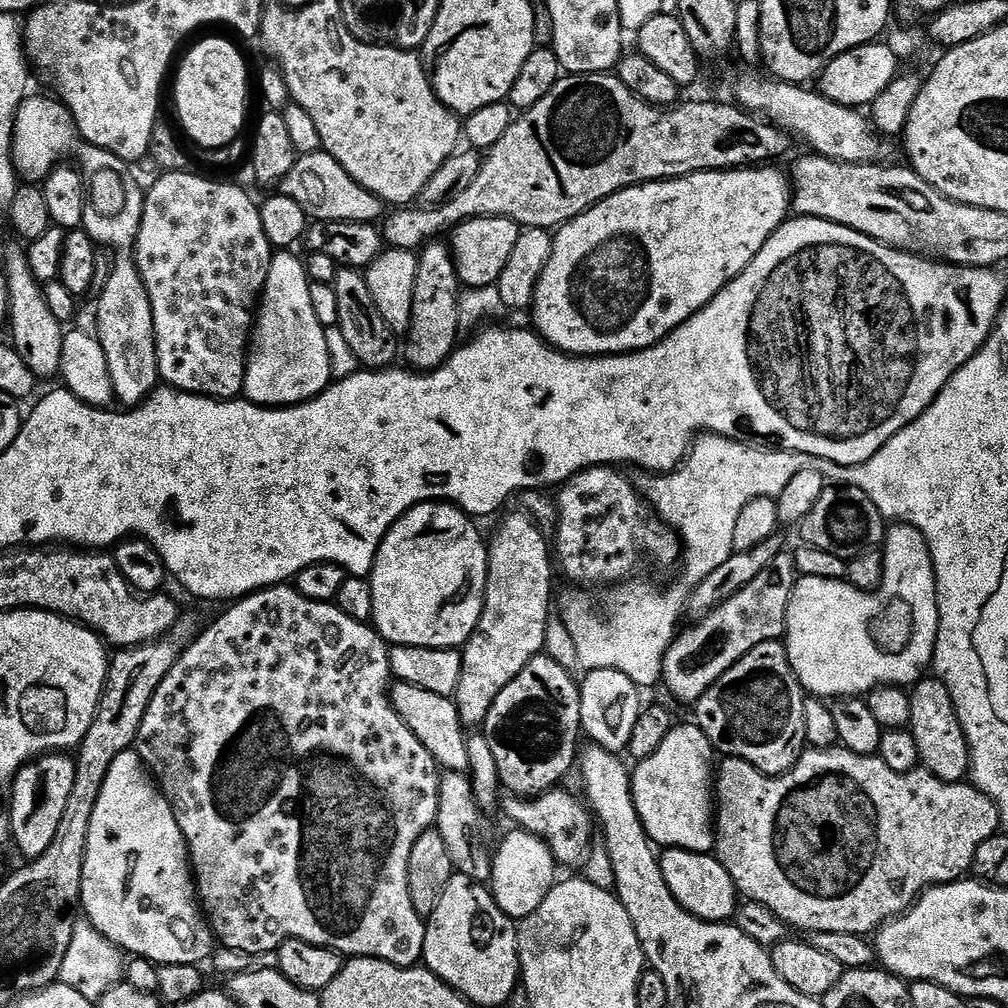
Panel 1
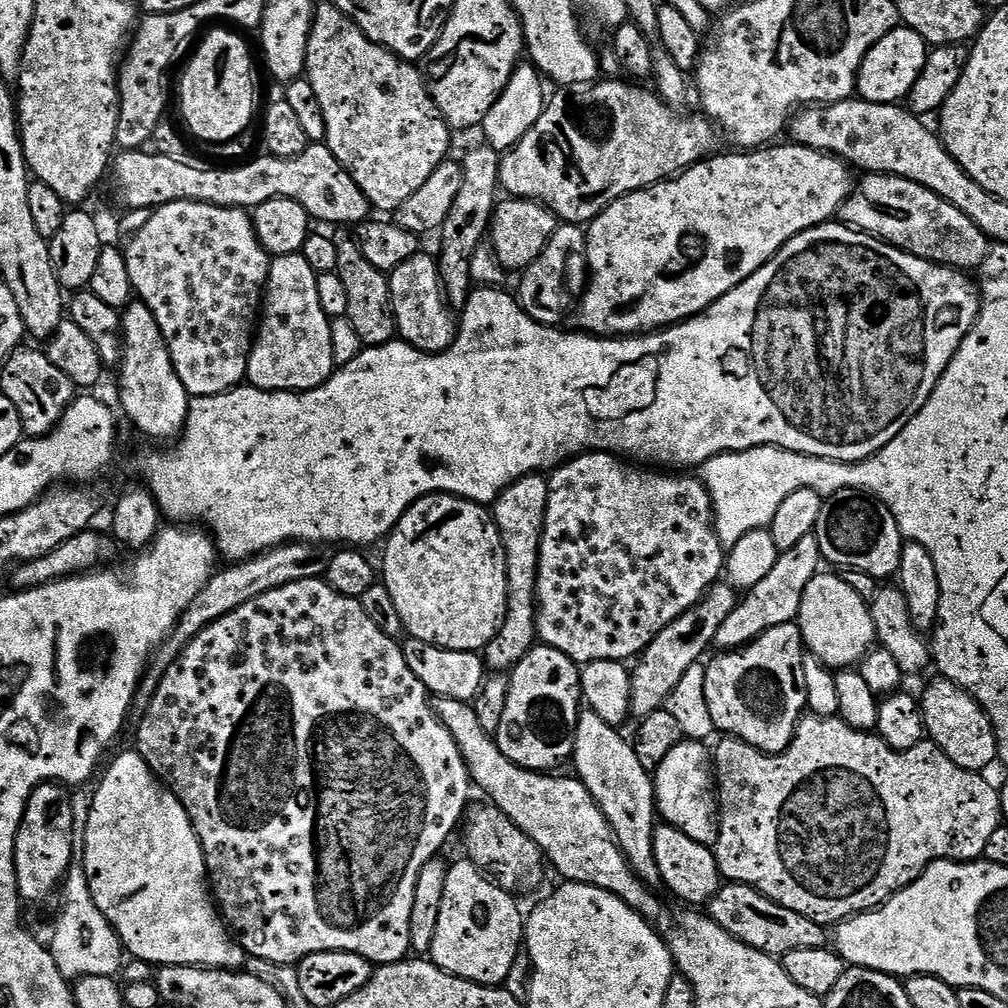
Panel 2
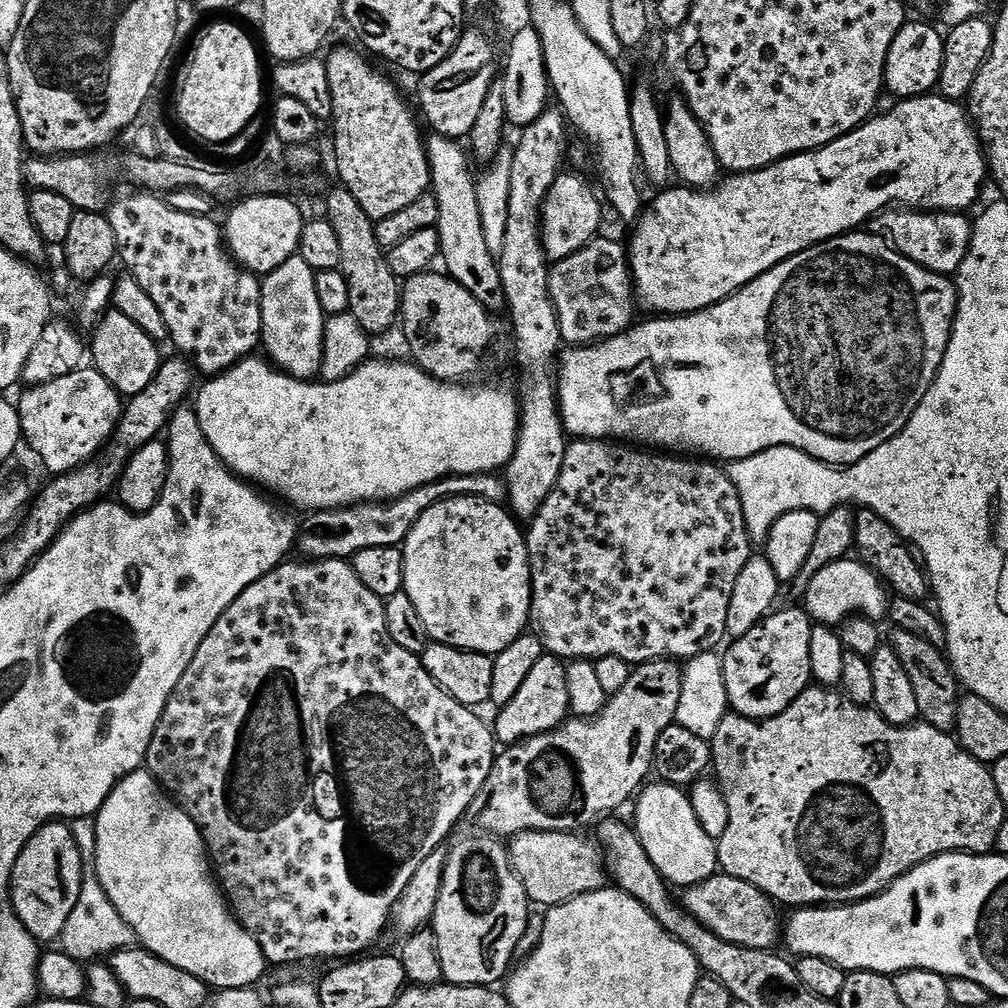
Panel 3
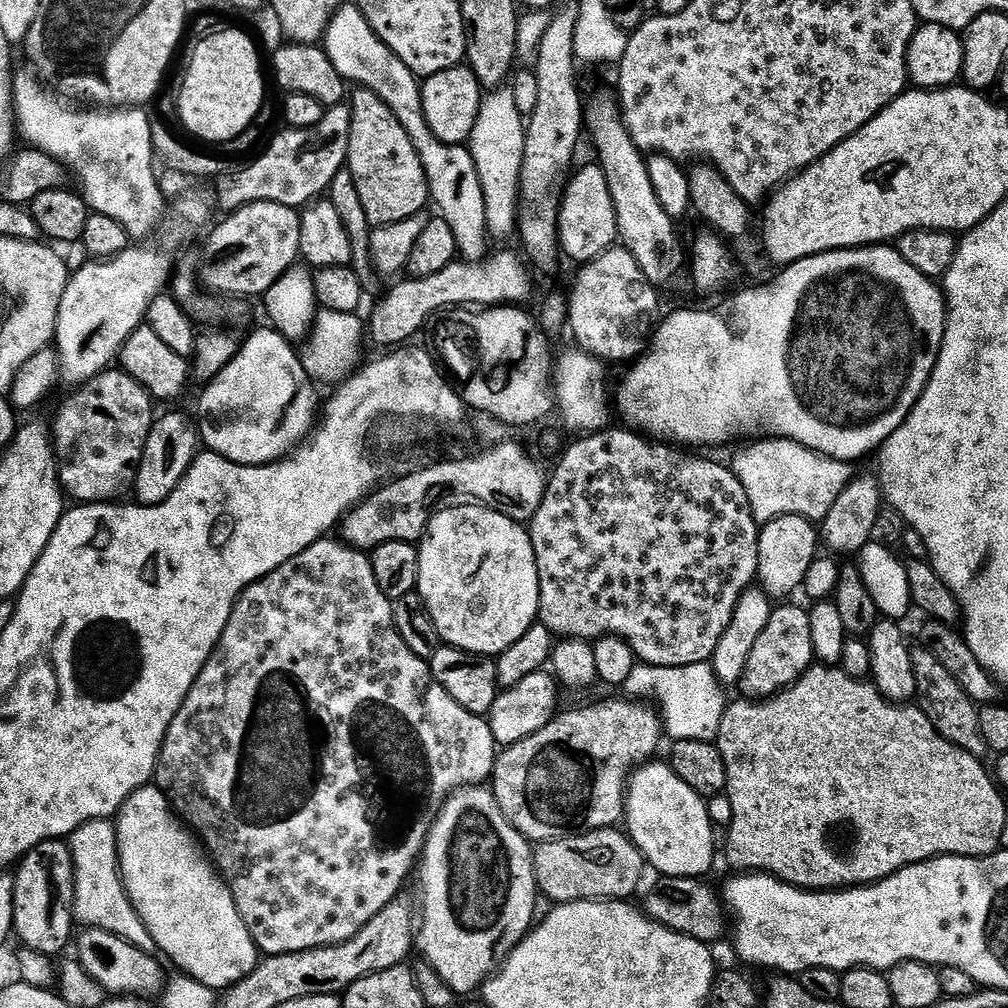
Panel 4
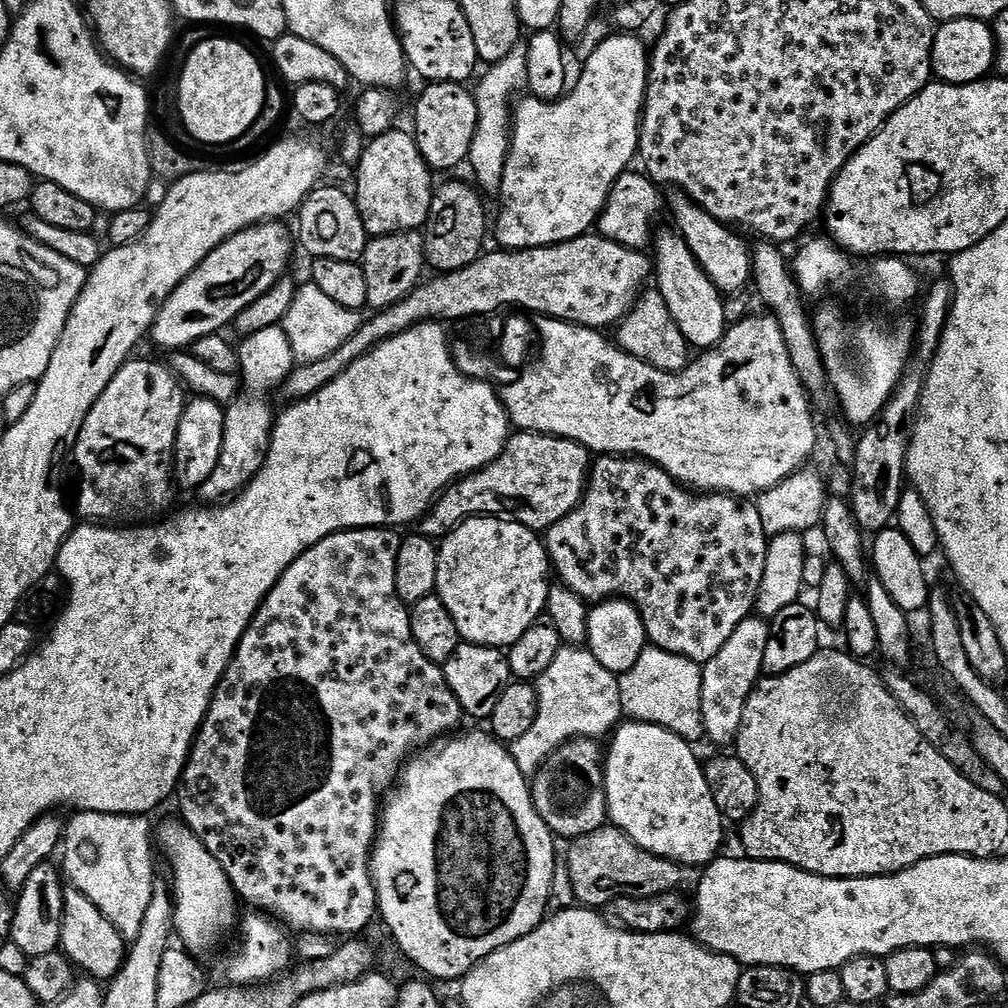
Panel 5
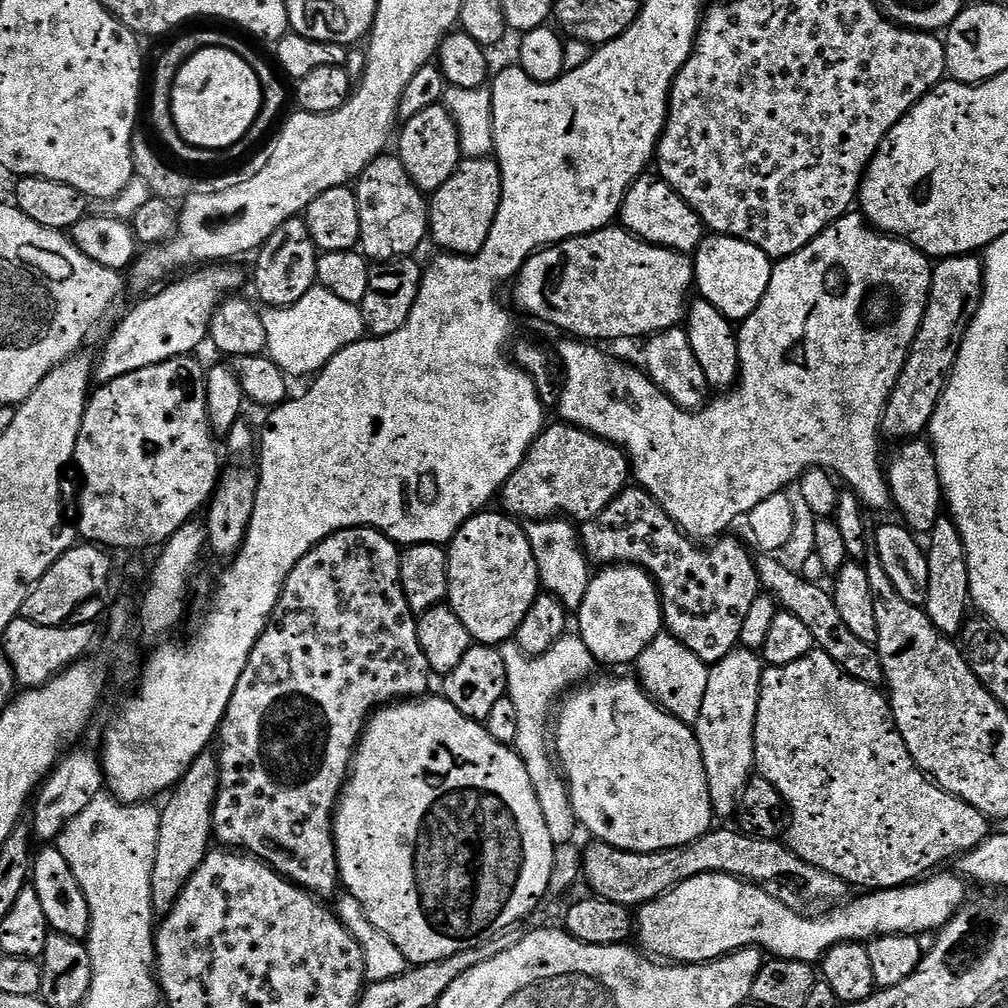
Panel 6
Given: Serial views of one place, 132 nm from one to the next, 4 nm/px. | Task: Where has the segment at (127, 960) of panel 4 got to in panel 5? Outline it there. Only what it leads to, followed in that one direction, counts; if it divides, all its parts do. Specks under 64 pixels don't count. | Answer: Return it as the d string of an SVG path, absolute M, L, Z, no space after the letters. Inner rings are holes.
M68 886L64 890L64 917L60 931L60 948L79 971L80 968L84 971L81 973L85 977L97 982L108 982L113 976L118 975L124 964L126 940L100 913L98 906L90 902L90 898L83 896L76 888Z

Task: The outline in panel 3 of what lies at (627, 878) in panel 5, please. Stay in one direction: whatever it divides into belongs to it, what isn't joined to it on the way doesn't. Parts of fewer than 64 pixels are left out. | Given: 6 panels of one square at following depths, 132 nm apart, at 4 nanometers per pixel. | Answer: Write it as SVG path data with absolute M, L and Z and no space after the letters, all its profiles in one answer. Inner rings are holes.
M529 830L529 832L519 832L518 835L511 837L511 839L507 841L506 847L508 850L508 857L512 863L512 868L518 874L518 878L526 890L528 899L533 905L544 904L543 907L545 909L549 909L552 908L555 904L565 904L574 898L578 898L582 894L586 894L587 892L596 892L599 888L605 887L606 880L604 880L604 872L606 876L606 857L599 843L597 843L595 839L589 838L589 840L587 840L587 838L584 836L587 835L577 834L574 832L543 832L542 830Z

